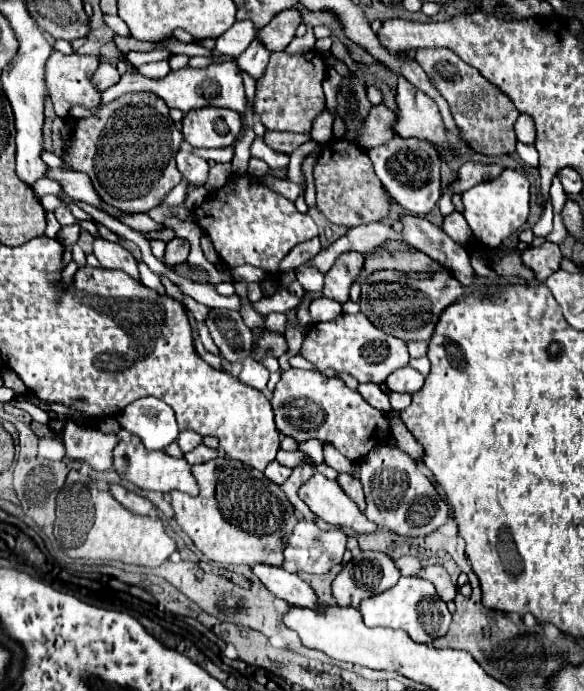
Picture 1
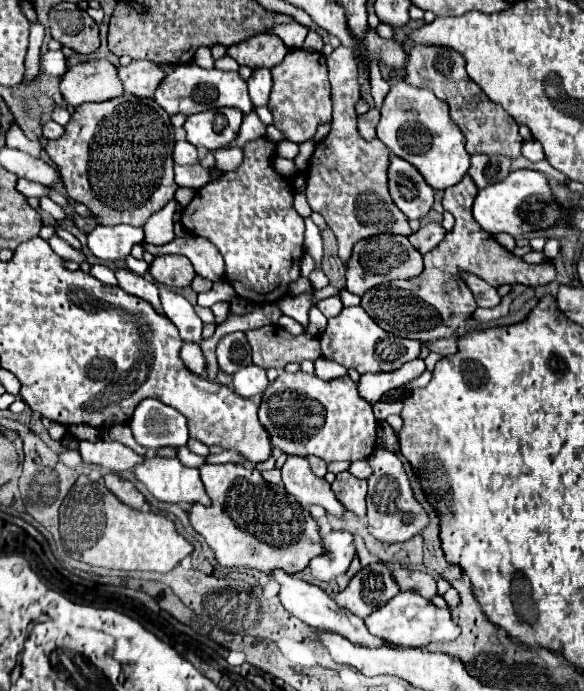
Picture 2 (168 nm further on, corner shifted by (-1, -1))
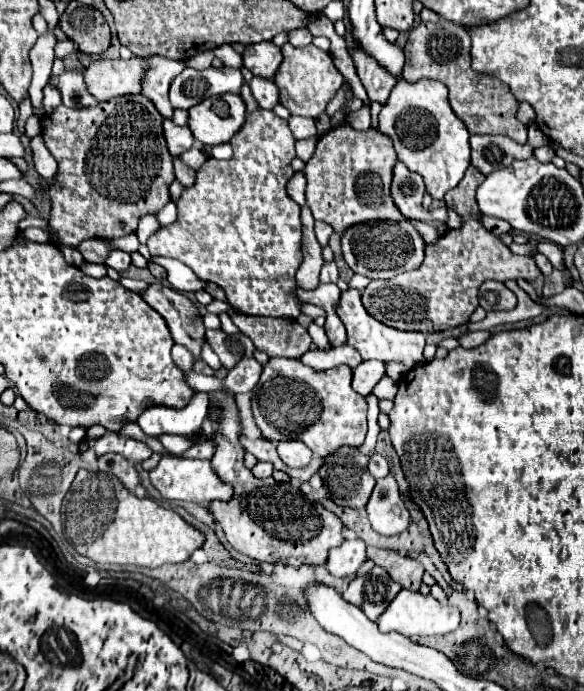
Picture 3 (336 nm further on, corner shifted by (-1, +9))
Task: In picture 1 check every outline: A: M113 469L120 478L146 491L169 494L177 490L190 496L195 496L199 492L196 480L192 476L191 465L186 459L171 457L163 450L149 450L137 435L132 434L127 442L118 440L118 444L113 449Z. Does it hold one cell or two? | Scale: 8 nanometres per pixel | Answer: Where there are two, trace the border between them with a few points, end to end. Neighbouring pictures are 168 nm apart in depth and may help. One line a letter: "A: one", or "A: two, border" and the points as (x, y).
A: one

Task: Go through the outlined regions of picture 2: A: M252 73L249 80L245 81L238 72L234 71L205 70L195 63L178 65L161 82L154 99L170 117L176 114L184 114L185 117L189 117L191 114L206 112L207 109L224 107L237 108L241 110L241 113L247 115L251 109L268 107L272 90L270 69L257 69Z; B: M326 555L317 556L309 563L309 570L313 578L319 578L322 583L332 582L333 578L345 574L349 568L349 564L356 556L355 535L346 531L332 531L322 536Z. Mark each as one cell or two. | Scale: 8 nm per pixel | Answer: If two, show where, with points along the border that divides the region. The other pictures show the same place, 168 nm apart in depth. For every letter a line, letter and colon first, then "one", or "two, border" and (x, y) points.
A: two, border (246, 81), (249, 101), (254, 107)
B: one

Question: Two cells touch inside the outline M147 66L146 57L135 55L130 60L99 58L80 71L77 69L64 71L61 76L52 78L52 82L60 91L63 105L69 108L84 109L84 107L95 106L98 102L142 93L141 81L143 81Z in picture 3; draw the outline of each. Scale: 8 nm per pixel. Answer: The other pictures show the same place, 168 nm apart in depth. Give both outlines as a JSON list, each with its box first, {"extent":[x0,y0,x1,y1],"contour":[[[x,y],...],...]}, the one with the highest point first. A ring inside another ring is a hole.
[{"extent":[82,57,148,102],"contour":[[[146,57],[130,60],[99,58],[82,69],[85,86],[98,102],[142,93],[141,81],[148,63]]]},{"extent":[52,70,98,109],"contour":[[[81,70],[64,71],[61,76],[52,78],[52,82],[60,91],[63,105],[69,108],[84,109],[98,104],[98,100],[89,94]]]}]

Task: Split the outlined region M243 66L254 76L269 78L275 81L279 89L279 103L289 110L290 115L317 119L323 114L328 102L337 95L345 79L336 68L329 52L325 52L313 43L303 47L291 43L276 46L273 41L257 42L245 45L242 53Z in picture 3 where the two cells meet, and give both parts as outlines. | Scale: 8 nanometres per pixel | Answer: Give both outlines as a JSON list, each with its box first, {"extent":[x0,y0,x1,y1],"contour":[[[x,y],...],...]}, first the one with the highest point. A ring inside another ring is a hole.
[{"extent":[242,41,282,78],"contour":[[[273,41],[257,42],[245,45],[242,53],[243,66],[248,68],[254,76],[263,78],[274,78],[274,74],[282,63],[282,52],[280,46]]]},{"extent":[272,43,344,119],"contour":[[[286,43],[280,48],[283,55],[282,63],[272,78],[280,92],[279,103],[289,110],[290,115],[317,119],[344,85],[343,75],[336,68],[331,54],[317,48],[313,43],[303,47]]]}]

